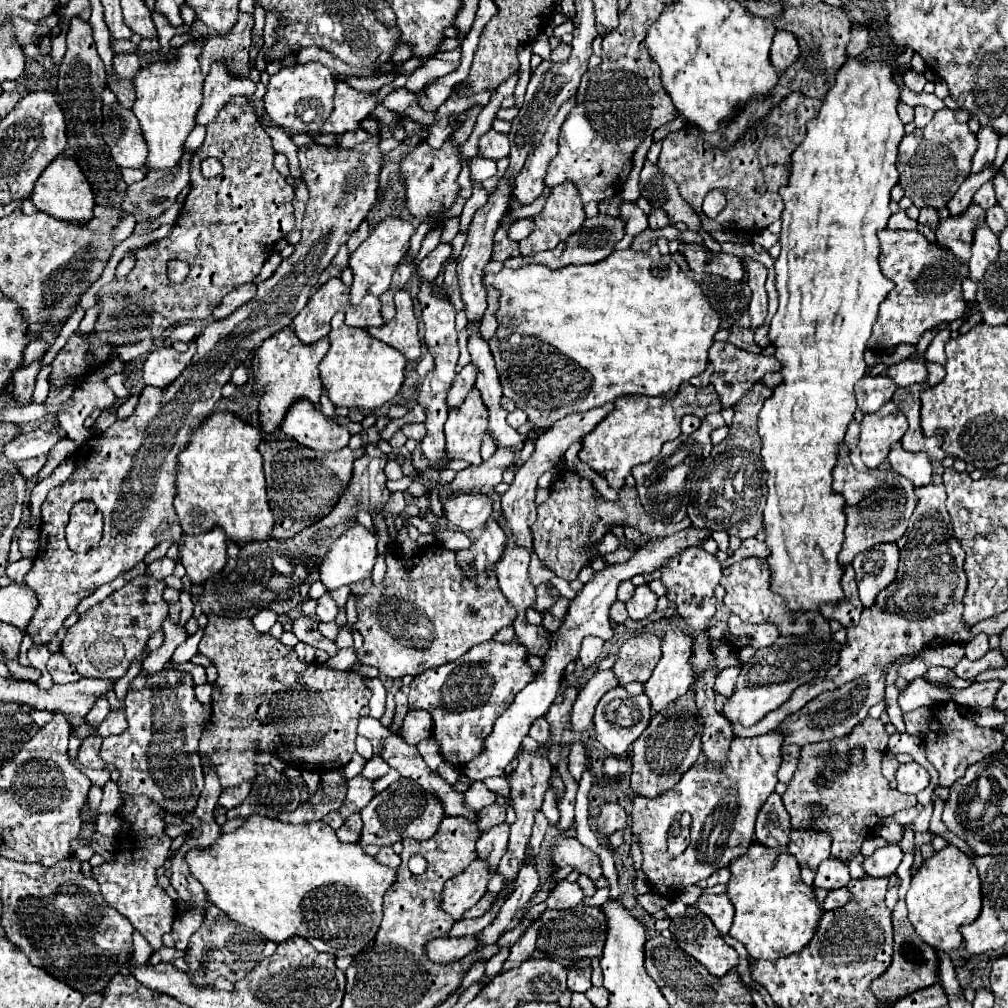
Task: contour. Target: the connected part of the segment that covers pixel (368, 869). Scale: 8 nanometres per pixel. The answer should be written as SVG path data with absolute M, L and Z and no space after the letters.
M254 814L254 816L248 816L244 820L244 824L230 832L230 834L222 834L210 848L194 848L194 852L188 852L186 854L186 862L190 866L190 872L196 880L202 882L206 894L210 896L212 904L218 906L222 912L226 912L230 916L230 920L236 920L238 924L246 926L246 928L252 928L252 930L258 930L264 938L268 940L274 940L274 942L282 942L286 938L292 938L292 936L304 936L318 952L330 952L334 956L356 956L358 952L362 952L362 948L374 940L376 936L376 930L382 922L382 896L384 892L394 884L396 880L396 872L390 870L388 866L382 866L378 864L372 856L368 856L360 844L342 844L334 830L324 824L324 822L306 822L306 824L290 824L290 822L282 822L282 820L272 820L272 818L266 818L266 816L260 816L260 814Z

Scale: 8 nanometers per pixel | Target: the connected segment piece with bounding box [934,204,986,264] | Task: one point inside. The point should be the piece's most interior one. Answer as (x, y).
(956, 233)

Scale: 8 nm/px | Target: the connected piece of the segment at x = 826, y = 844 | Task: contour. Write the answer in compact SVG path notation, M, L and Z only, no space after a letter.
M810 830L792 832L788 850L800 864L808 864L810 870L816 870L822 860L830 858L830 836Z

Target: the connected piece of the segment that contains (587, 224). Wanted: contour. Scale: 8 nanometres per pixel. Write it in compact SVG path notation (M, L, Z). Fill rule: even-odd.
M598 214L594 218L584 220L582 228L574 236L570 236L570 240L558 244L554 250L546 250L546 252L534 254L532 257L520 256L509 258L504 262L504 266L516 269L532 262L544 264L548 268L562 268L562 266L568 266L568 264L596 264L596 262L604 260L612 252L612 246L618 242L616 236L618 236L618 240L622 240L622 236L624 236L624 222L620 218Z

